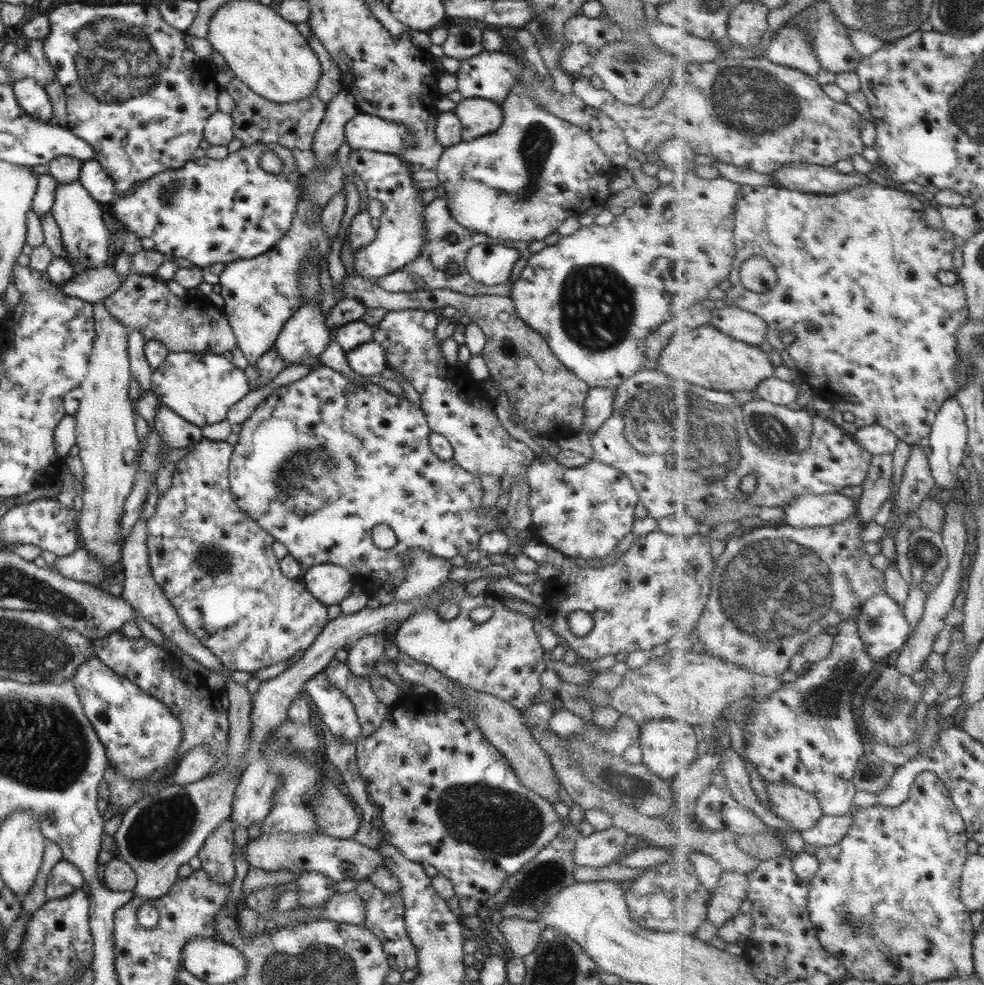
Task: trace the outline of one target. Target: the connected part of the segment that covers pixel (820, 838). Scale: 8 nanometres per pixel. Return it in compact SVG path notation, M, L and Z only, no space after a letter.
M851 813L839 817L823 814L818 824L811 830L803 832L801 836L811 846L833 846L843 840L853 823L854 818Z

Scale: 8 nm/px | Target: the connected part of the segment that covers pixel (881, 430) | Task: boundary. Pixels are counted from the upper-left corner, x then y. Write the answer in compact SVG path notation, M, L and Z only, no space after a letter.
M880 424L863 425L852 433L853 438L872 455L891 454L897 448L899 437Z

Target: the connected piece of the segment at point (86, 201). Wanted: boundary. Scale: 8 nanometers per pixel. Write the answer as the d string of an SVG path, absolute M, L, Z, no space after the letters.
M78 180L56 185L54 201L49 211L60 228L63 251L73 263L91 269L105 264L109 254L110 233L101 219L100 205L89 196Z

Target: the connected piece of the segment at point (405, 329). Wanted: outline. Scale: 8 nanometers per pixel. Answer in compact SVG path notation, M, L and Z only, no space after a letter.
M421 309L387 311L384 318L376 324L377 330L373 332L373 341L381 345L386 366L400 372L417 391L420 409L430 432L440 434L447 439L452 448L451 459L457 466L478 477L486 474L500 479L503 474L509 474L509 478L513 478L514 481L522 479L526 482L528 466L536 460L536 454L523 442L511 438L499 423L494 411L496 391L472 379L463 365L447 364L443 358L440 343L435 339L434 331L439 322L440 316L435 316L432 311Z

